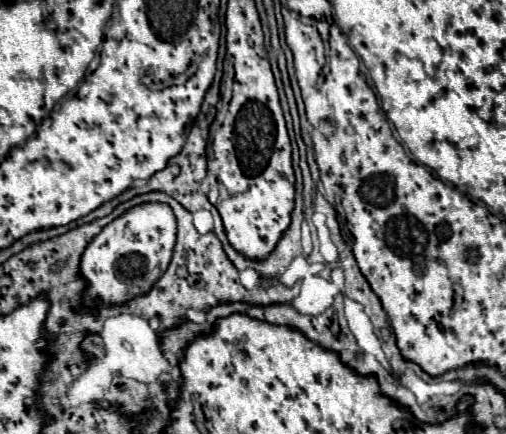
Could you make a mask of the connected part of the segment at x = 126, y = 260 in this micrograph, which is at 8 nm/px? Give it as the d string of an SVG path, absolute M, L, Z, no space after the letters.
M141 204L115 218L89 242L81 256L79 276L87 282L87 288L81 294L81 306L85 306L89 314L99 316L101 304L123 306L125 302L147 294L171 262L175 234L177 222L173 210L165 204Z

